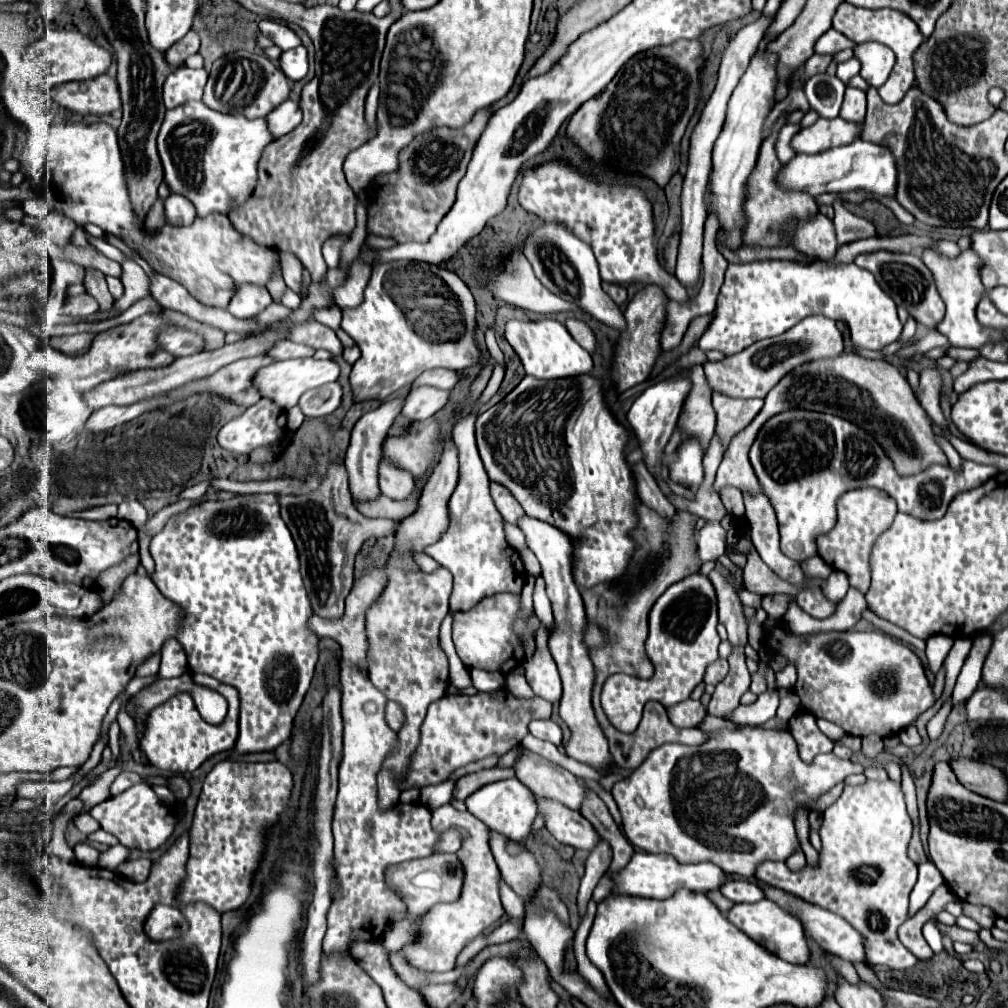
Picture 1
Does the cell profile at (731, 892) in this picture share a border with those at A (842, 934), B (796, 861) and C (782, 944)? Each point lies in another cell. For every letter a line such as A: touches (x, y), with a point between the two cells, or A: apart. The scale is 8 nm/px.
A: touches (762, 891)
B: apart
C: touches (749, 902)

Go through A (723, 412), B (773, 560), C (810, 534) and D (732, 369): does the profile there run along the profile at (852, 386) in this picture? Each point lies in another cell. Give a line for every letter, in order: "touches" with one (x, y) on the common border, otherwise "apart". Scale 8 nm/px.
A: touches (744, 428)
B: touches (752, 494)
C: touches (844, 419)
D: touches (798, 366)

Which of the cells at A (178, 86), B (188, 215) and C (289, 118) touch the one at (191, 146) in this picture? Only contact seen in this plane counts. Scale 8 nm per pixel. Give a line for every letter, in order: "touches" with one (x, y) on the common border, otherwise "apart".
A: touches (184, 103)
B: touches (188, 199)
C: touches (268, 128)

